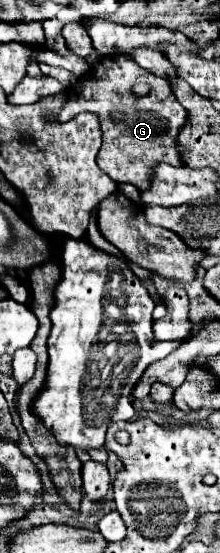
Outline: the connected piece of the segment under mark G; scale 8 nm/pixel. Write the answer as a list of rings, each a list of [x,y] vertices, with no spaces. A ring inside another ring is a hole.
[[[111,54],[103,56],[99,64],[91,66],[83,78],[79,78],[75,84],[65,88],[67,102],[65,106],[53,114],[43,114],[45,120],[53,122],[69,122],[73,116],[81,112],[93,112],[99,118],[103,144],[97,154],[99,168],[117,184],[133,184],[141,190],[147,190],[149,186],[149,170],[159,164],[171,164],[181,166],[183,160],[177,152],[177,130],[185,124],[187,112],[177,102],[177,98],[171,92],[171,86],[167,80],[157,78],[155,74],[147,74],[147,70],[139,70],[131,58],[125,54]],[[147,82],[151,84],[151,94],[145,98],[139,98],[131,92],[133,84]]]

